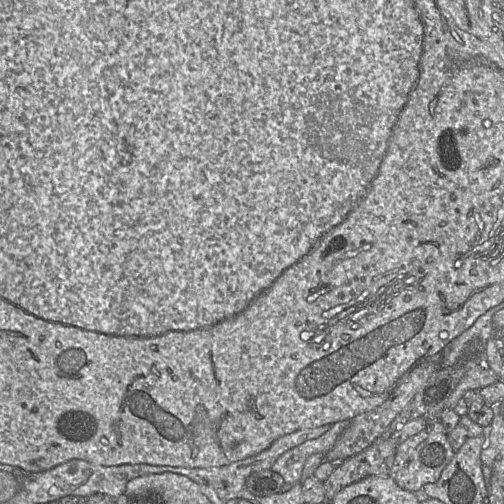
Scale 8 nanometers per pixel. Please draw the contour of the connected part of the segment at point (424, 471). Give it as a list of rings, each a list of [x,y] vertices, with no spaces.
[[[429,420],[423,430],[397,446],[390,477],[401,488],[416,492],[425,484],[434,483],[439,479],[454,453],[440,420]]]

